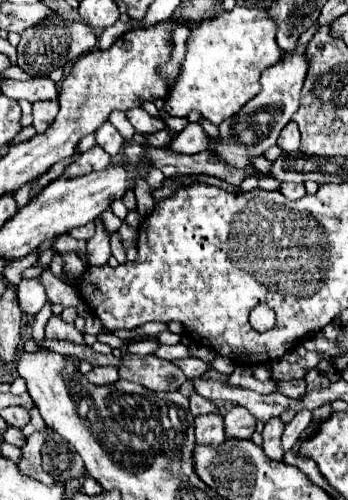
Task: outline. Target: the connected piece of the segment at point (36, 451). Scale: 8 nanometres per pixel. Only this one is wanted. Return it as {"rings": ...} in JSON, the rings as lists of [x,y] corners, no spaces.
{"rings":[[[46,427],[44,431],[36,431],[34,435],[26,437],[26,445],[22,447],[22,455],[20,455],[20,463],[18,463],[18,469],[20,473],[24,475],[30,475],[30,477],[36,477],[38,481],[46,481],[50,475],[42,469],[42,445],[46,443],[46,437],[54,433],[52,427]]]}

